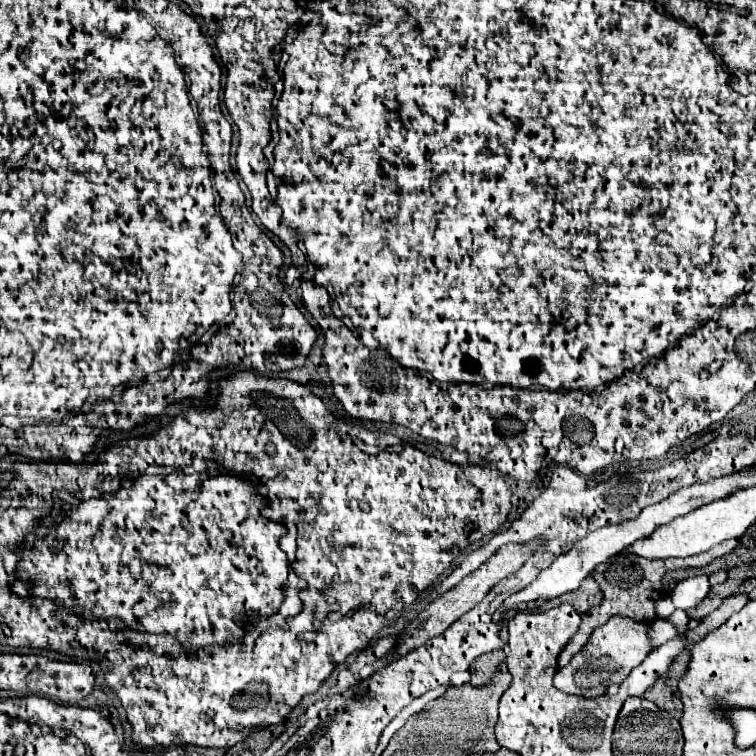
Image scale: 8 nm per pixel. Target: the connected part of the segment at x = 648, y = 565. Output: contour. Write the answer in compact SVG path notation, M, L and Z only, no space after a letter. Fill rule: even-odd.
M726 540L726 542L710 548L704 554L690 556L690 558L666 558L666 560L648 560L648 558L640 558L640 556L622 552L612 562L602 562L594 570L592 576L600 584L600 588L604 592L604 600L594 610L588 610L586 614L582 614L582 624L578 628L578 634L572 638L572 642L568 642L568 646L558 656L558 666L566 666L572 660L572 656L578 654L582 650L582 646L588 642L588 638L592 636L592 630L606 624L608 618L612 618L614 614L632 618L636 622L654 622L658 618L656 616L656 602L658 602L658 598L664 596L662 594L662 576L664 576L664 572L668 572L672 568L702 568L702 566L710 564L712 560L716 560L724 554L730 554L736 546L738 546L738 540Z

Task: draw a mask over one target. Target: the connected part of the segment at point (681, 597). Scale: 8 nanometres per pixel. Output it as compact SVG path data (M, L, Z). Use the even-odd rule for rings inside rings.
M692 576L692 578L686 578L682 582L676 584L676 588L670 592L670 598L674 602L676 608L680 610L690 610L694 608L700 600L704 600L704 596L708 594L710 590L710 580L708 576Z

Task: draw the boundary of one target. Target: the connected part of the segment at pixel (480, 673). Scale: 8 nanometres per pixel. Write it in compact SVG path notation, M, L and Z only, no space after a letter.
M496 650L496 652L490 652L490 654L484 654L482 658L478 658L478 662L472 662L470 666L470 674L472 674L472 680L470 684L472 686L486 686L494 674L500 672L500 662L504 662L506 656L502 650Z

